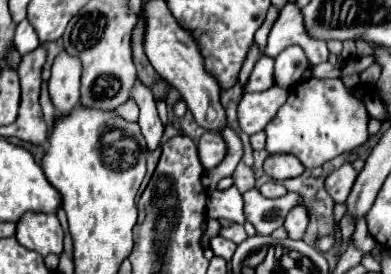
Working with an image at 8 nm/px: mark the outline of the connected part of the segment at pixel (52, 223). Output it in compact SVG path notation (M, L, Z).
M24 215L16 223L16 239L30 251L46 255L62 255L64 251L64 231L56 215Z

